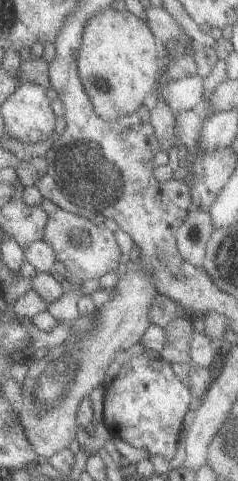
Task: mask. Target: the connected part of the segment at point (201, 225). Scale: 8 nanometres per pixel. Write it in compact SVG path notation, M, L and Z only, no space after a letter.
M188 209L185 219L175 232L176 249L181 259L200 267L205 253L205 242L213 230L208 212Z

